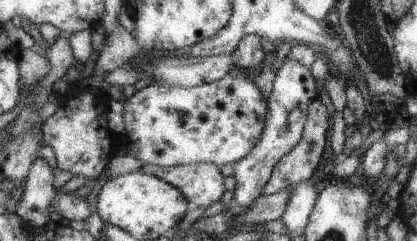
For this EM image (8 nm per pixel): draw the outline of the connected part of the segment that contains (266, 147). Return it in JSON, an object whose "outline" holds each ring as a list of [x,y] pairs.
{"outline":[[[289,60],[279,66],[273,81],[273,90],[267,101],[269,104],[269,118],[265,122],[265,130],[259,138],[259,142],[251,148],[251,152],[239,162],[232,165],[233,176],[237,181],[234,190],[234,203],[245,210],[253,206],[253,202],[259,198],[263,186],[271,178],[275,164],[284,158],[301,140],[303,130],[309,112],[309,104],[318,98],[316,79],[313,74],[297,60]]]}

